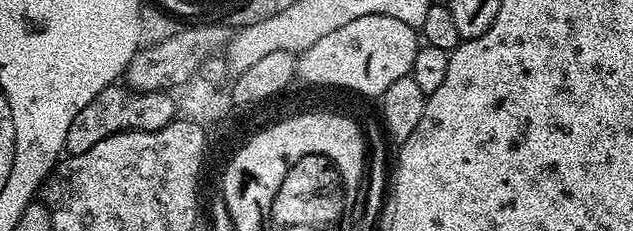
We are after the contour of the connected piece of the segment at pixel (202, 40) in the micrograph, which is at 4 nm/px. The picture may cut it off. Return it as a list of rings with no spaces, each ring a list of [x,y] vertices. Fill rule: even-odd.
[[[203,24],[200,28],[183,28],[160,44],[140,47],[129,62],[125,73],[125,84],[136,92],[165,92],[175,89],[202,69],[208,60],[222,53],[229,43],[229,32],[219,24]]]

